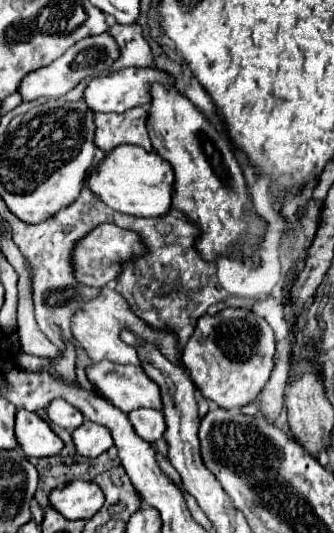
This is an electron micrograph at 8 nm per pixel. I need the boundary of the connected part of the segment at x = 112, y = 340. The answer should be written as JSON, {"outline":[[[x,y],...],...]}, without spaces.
{"outline":[[[104,286],[100,290],[100,294],[96,298],[92,298],[90,302],[86,302],[86,306],[78,308],[72,318],[70,318],[70,330],[72,336],[76,338],[76,342],[80,342],[80,346],[86,350],[86,354],[90,356],[92,362],[100,362],[100,360],[110,360],[110,362],[122,362],[122,364],[140,364],[136,350],[132,346],[126,346],[120,340],[120,332],[124,328],[130,328],[138,334],[138,338],[154,342],[172,362],[178,364],[178,350],[176,350],[176,338],[170,338],[170,334],[158,334],[156,330],[152,330],[144,320],[140,320],[128,306],[128,302],[112,288]]]}

